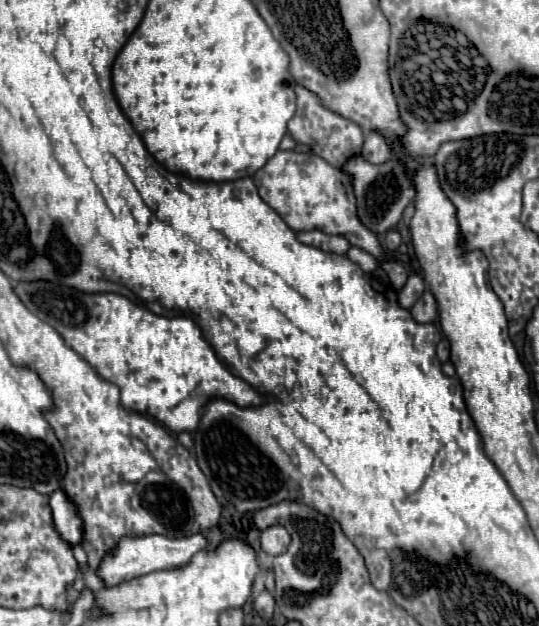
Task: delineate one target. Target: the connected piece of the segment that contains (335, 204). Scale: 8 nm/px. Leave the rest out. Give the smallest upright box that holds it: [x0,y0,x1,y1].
[253,151,385,259]

